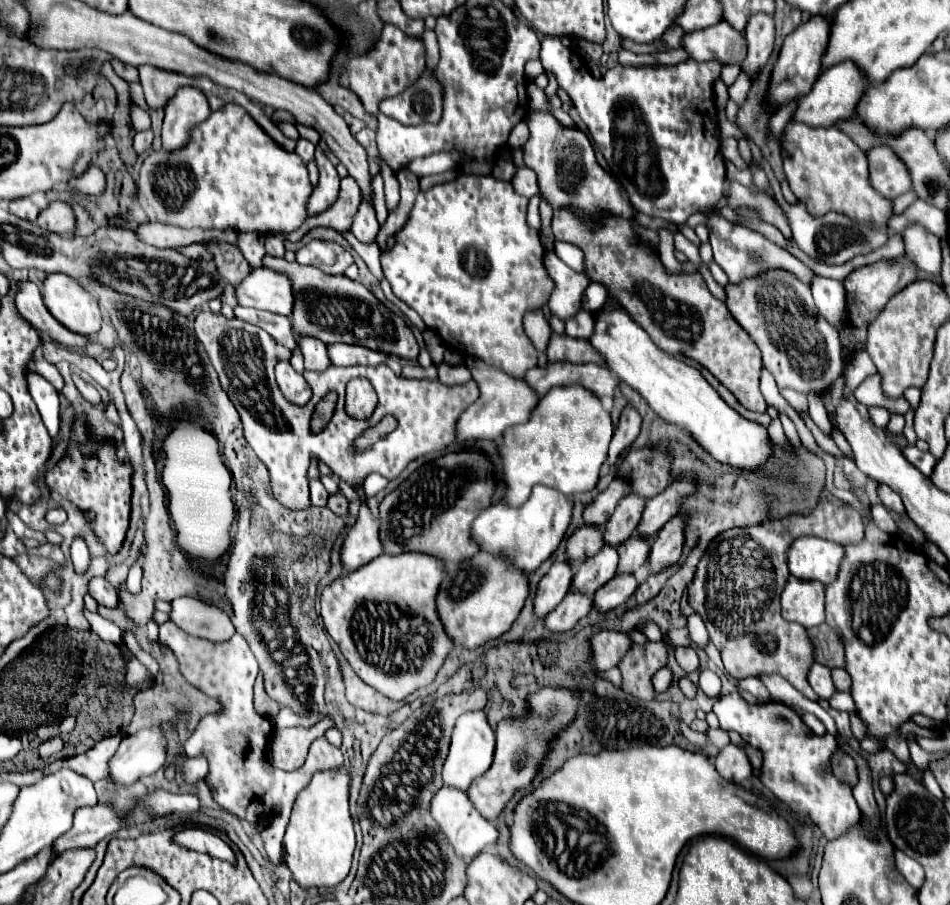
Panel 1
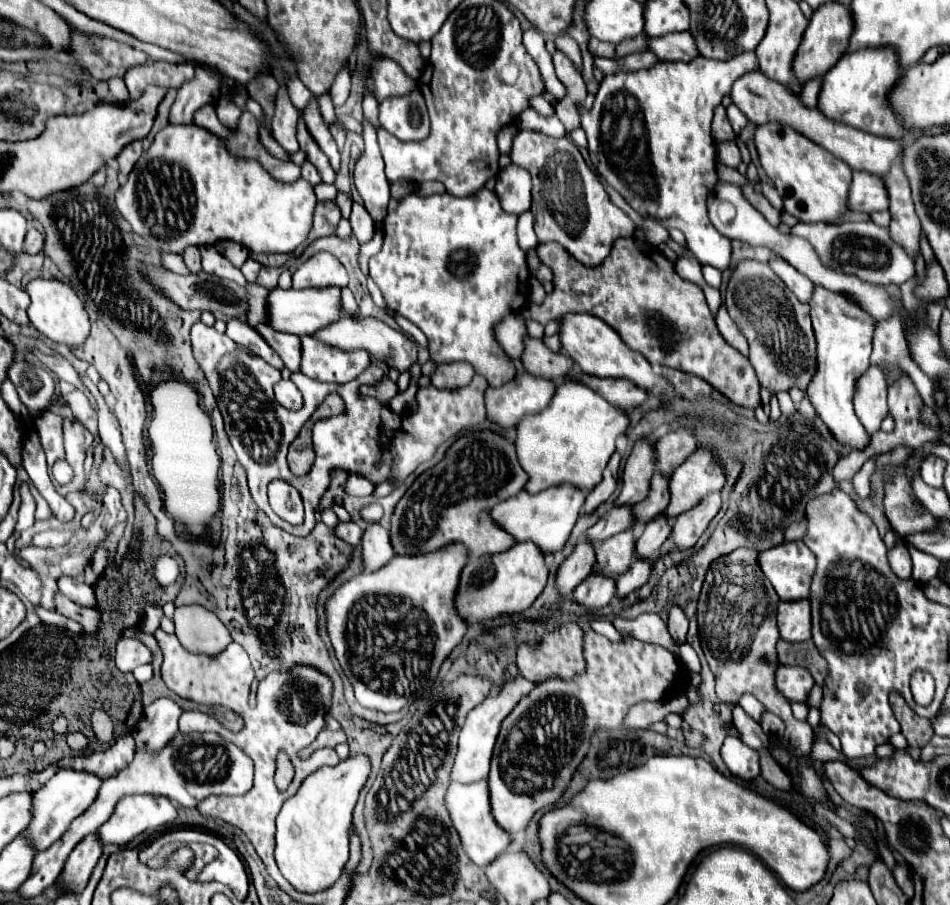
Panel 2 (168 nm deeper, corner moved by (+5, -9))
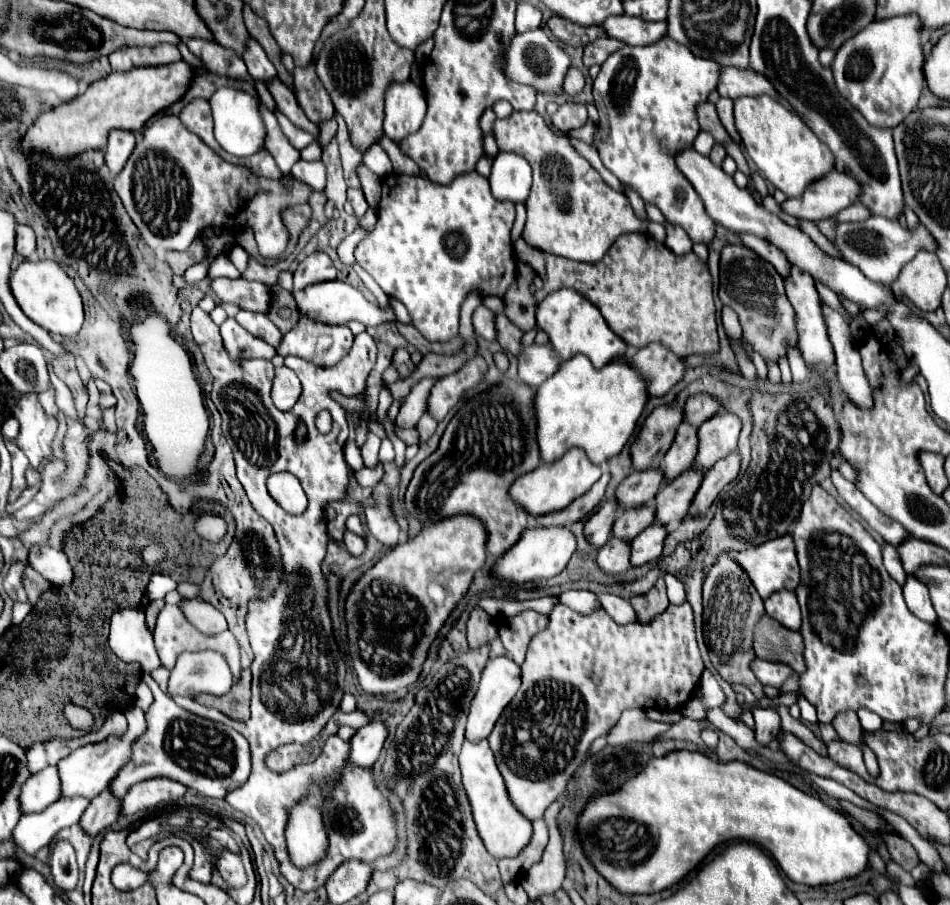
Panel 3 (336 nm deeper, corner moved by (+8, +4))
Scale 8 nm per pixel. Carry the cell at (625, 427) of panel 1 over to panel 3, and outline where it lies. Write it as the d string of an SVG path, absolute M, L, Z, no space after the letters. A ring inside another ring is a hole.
M605 472L601 476L601 480L597 480L595 486L587 494L573 500L567 508L563 508L559 512L549 512L547 516L539 516L537 524L539 526L571 526L571 524L579 522L583 516L587 516L603 500L607 482L609 482L609 472Z

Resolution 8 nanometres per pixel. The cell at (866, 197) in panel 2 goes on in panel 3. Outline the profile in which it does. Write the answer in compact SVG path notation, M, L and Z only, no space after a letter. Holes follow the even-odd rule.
M829 172L823 176L823 180L811 184L807 192L803 192L803 200L789 198L781 204L785 214L791 214L795 218L803 220L827 220L835 218L835 214L851 204L857 202L859 196L859 184L855 178L841 174L841 172Z

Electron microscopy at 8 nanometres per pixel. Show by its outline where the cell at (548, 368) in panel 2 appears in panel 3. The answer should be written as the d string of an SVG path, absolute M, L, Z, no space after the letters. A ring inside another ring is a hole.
M505 314L495 316L495 330L497 330L497 342L503 348L503 352L517 356L521 350L523 332L515 324L511 324Z

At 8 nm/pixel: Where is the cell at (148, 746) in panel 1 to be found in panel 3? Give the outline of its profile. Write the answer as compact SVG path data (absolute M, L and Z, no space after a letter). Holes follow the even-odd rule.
M213 650L183 652L177 658L169 680L169 692L173 696L187 694L189 698L201 692L223 696L231 686L233 676L227 668L227 660L223 660L223 654Z

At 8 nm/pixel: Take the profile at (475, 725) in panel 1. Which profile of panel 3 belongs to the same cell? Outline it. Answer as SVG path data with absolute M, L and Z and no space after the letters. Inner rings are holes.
M499 656L499 658L489 658L487 666L483 668L483 674L481 674L481 684L479 684L479 690L471 702L471 712L469 712L469 718L467 718L467 732L465 732L465 738L471 740L471 742L477 742L477 740L483 740L489 736L489 732L493 730L497 718L501 716L503 708L513 700L513 696L517 694L521 686L521 668L507 656Z

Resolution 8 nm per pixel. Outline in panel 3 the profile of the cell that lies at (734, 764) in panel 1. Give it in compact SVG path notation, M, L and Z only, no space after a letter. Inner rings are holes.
M755 710L755 738L761 746L771 742L779 730L781 730L781 720L775 710Z

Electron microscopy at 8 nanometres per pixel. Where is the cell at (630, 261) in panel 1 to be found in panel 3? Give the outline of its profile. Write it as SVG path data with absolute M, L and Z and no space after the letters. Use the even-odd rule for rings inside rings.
M621 234L595 264L545 254L527 246L521 238L515 242L515 256L529 262L541 276L545 286L535 292L537 300L559 288L577 290L599 308L609 328L635 350L659 340L677 356L711 354L719 348L711 274L693 252L675 256L649 234Z

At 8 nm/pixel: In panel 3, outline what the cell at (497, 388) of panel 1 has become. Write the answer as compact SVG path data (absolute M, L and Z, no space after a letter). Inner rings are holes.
M531 344L519 354L519 380L529 386L543 384L559 368L559 360L553 356L551 344Z

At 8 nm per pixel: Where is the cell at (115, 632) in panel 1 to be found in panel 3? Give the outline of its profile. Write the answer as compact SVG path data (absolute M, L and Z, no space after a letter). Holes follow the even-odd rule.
M17 602L17 604L13 606L13 620L11 620L9 628L21 624L21 620L23 620L29 612L31 612L31 604L27 604L27 602L25 602L25 604L19 604L19 602Z

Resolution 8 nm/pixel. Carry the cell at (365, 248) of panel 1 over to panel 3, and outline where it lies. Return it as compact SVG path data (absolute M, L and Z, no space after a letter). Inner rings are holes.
M389 298L389 302L391 302L391 304L393 304L393 308L395 308L397 322L401 322L401 324L411 324L411 316L409 316L407 308L405 308L399 300L395 300L395 298Z

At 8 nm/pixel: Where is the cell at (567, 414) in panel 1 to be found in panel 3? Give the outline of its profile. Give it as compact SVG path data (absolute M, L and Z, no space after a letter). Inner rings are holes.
M573 356L561 362L555 376L541 384L535 396L541 460L555 462L573 446L583 448L595 464L603 464L621 454L637 428L647 400L647 378L641 376L625 356L615 358L603 368L593 368L587 356Z

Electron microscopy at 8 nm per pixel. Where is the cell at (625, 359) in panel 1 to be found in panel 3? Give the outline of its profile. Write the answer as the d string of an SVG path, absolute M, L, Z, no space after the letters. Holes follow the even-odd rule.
M561 288L555 292L549 292L539 304L537 304L537 326L549 336L551 344L559 352L563 360L569 360L575 354L587 356L595 368L603 368L617 356L625 356L627 344L615 332L607 326L601 312L579 292L571 288Z

